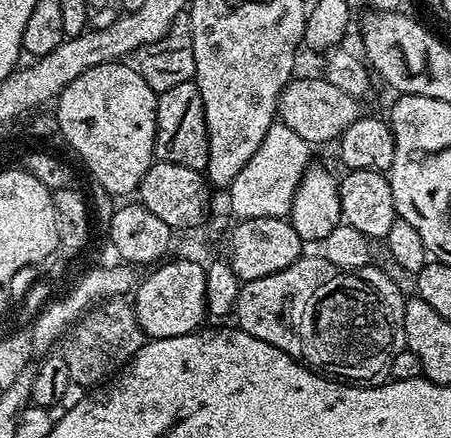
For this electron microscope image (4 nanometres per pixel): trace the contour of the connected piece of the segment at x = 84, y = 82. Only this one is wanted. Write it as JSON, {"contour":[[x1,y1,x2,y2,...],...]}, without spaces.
{"contour":[[105,61,82,71,60,92,54,114,60,120,59,136,68,140,106,192,135,194,154,160,158,94,136,68,124,64]]}

